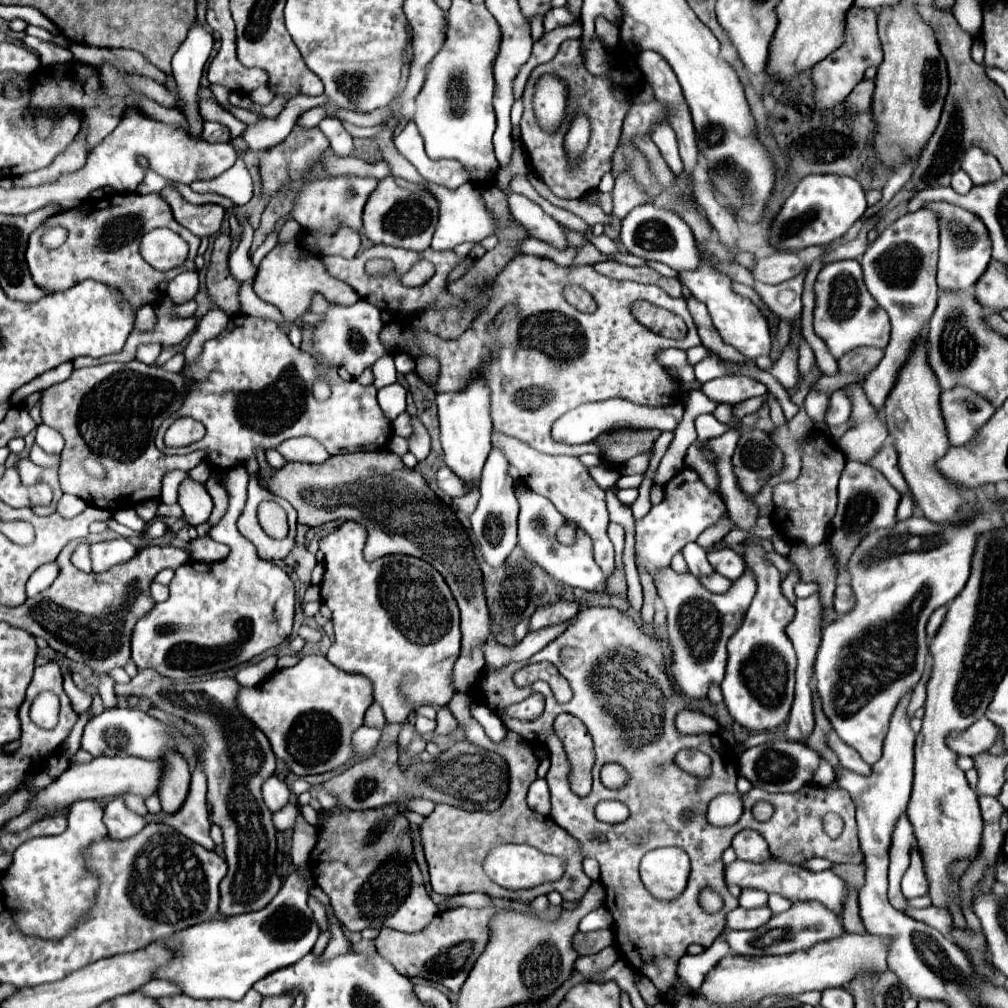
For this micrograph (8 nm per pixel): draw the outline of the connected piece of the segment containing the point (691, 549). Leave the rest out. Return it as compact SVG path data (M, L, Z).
M689 542L685 548L683 548L683 556L685 556L685 562L687 562L687 568L693 576L711 576L715 570L713 566L709 564L707 560L707 552L697 546L695 542Z

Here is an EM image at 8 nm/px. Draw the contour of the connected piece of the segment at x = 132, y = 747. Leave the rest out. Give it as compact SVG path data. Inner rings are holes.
M109 708L103 714L91 718L81 736L81 748L93 756L101 754L125 754L125 756L139 756L139 758L157 758L163 754L167 744L173 744L171 734L177 732L173 726L163 724L149 714L137 708ZM121 748L121 750L111 750Z

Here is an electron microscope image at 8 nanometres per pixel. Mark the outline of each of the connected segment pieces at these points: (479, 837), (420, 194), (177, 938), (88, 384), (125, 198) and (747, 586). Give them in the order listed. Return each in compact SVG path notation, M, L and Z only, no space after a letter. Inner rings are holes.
M458 692L453 696L448 707L458 723L463 726L467 739L474 744L481 745L484 750L497 752L505 760L505 764L509 768L509 790L495 812L484 810L470 812L457 810L455 806L449 806L449 804L437 804L435 810L423 820L423 824L419 826L419 836L423 842L423 852L425 852L425 860L429 866L429 882L431 882L433 892L443 894L443 896L483 892L493 898L531 902L541 894L549 894L551 890L557 890L565 900L579 902L581 896L585 894L585 890L591 886L591 880L581 870L583 856L577 848L577 842L565 830L561 830L549 816L543 816L543 814L531 810L525 802L527 788L537 778L535 772L539 766L537 758L531 752L531 746L527 742L523 742L521 738L517 738L517 734L513 734L511 730L507 732L507 738L501 744L490 740L483 727L473 720L470 713L471 704L468 704L471 703L471 698L467 695ZM501 844L529 844L541 852L567 858L567 874L559 882L553 882L553 884L543 884L543 886L537 886L537 888L531 888L525 892L509 892L509 890L493 884L493 880L489 880L489 876L483 870L485 856L493 850L493 846L501 846Z
M393 176L379 180L377 188L369 194L363 210L363 234L373 244L387 244L421 252L429 248L431 236L437 224L437 202L429 192L417 184L405 182L405 188L397 184Z
M309 866L301 872L289 874L285 884L281 886L279 894L261 910L247 912L241 916L221 916L211 918L207 922L199 922L195 926L189 926L185 930L179 930L163 940L163 946L171 952L171 958L165 966L159 966L153 974L155 980L169 980L179 986L181 994L187 994L191 998L229 998L229 1000L241 1000L247 990L267 974L291 966L297 960L301 960L307 952L311 952L313 944L319 936L319 926L313 920L313 914L307 906L307 882L313 880Z
M127 362L127 364L101 364L91 368L73 370L73 374L47 390L41 396L41 418L43 424L55 428L65 438L65 448L61 452L61 468L59 468L59 482L65 494L79 496L89 506L97 506L103 510L119 510L123 504L139 504L149 498L159 498L161 494L161 480L163 474L171 470L189 472L199 462L205 460L205 450L195 450L187 456L165 456L153 444L155 430L159 424L169 418L175 410L181 408L193 378L183 368L177 374L165 372L157 366L145 366L143 362ZM95 458L105 468L105 478L93 478L85 472L83 460Z
M111 194L99 200L87 200L74 210L47 218L37 230L31 232L25 250L25 260L33 282L47 294L57 294L61 290L75 286L79 280L91 278L103 282L113 290L119 290L123 294L123 300L129 302L131 308L137 312L141 306L155 304L159 300L161 296L159 286L169 286L169 282L181 272L197 270L193 262L197 256L197 248L199 248L199 238L173 218L169 204L161 200L159 194L145 194L145 196ZM51 226L63 226L69 232L65 244L55 250L47 250L39 242L41 234ZM159 226L179 232L189 244L189 256L185 266L179 266L177 270L169 270L169 272L159 272L147 266L147 262L141 258L139 254L141 236Z
M661 568L655 572L655 588L659 598L665 602L667 608L667 632L669 632L669 642L673 648L673 678L675 684L679 686L679 690L693 700L703 700L707 696L707 688L711 682L721 682L723 674L725 674L725 662L727 662L727 640L735 634L735 630L741 626L745 610L749 608L753 594L755 594L755 578L753 574L749 574L749 570L745 570L745 574L741 576L741 580L733 582L731 590L725 594L713 594L709 592L705 586L701 586L701 582L697 582L697 578L689 578L689 574L677 574L673 568Z

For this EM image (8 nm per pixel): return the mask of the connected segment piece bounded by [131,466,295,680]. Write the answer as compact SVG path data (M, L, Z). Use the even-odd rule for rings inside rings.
M233 466L223 472L223 484L229 492L229 510L209 534L217 542L227 544L231 552L225 560L213 564L191 560L175 570L169 598L155 604L133 628L131 660L139 670L151 668L169 680L215 674L249 662L265 650L279 646L291 634L295 612L295 586L291 578L277 564L261 560L235 526L247 498L249 474L245 466Z

